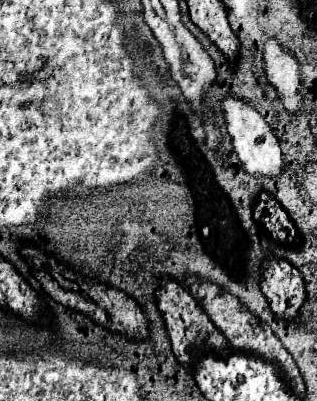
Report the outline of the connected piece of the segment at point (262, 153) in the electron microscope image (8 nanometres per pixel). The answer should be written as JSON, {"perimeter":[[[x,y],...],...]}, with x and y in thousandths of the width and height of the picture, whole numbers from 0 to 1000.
{"perimeter":[[[710,237],[697,247],[697,277],[703,277],[703,302],[716,312],[716,332],[729,337],[729,352],[735,352],[735,372],[741,372],[767,421],[811,446],[880,441],[893,426],[893,387],[886,387],[880,352],[861,337],[842,302],[785,257],[773,257],[748,237]]]}

